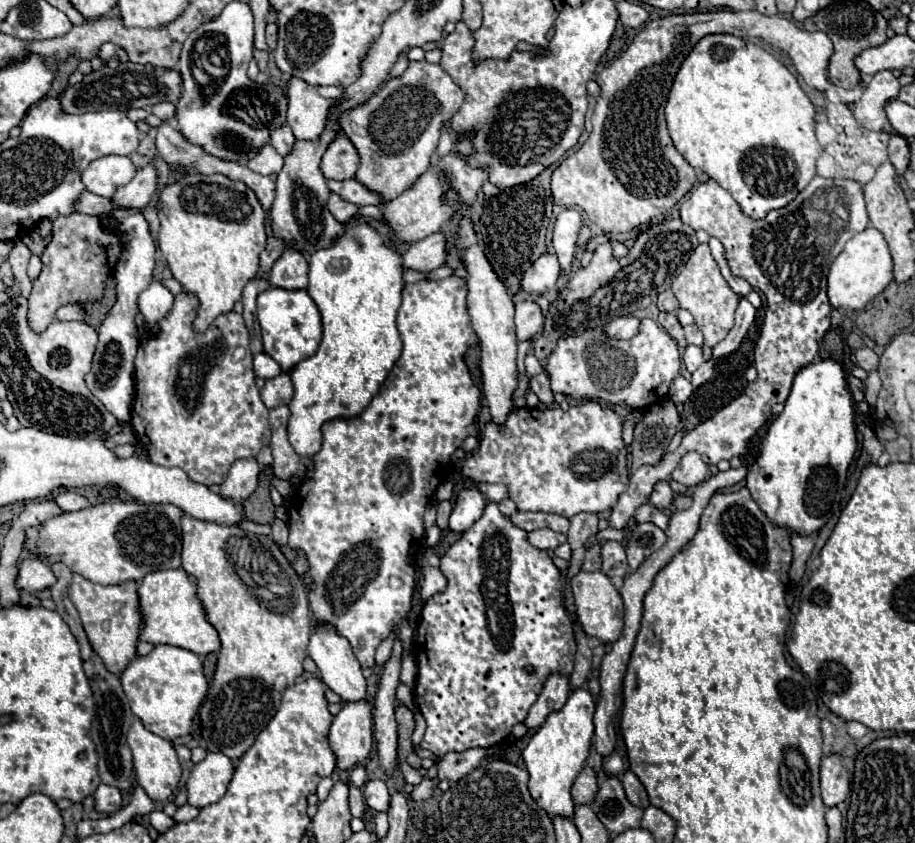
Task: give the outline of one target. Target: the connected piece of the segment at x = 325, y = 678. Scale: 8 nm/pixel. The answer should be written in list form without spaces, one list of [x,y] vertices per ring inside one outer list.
[[[314,626],[312,634],[310,634],[310,644],[308,644],[308,654],[310,658],[316,662],[318,672],[320,672],[320,680],[332,690],[336,692],[342,702],[360,702],[366,698],[366,678],[362,676],[362,668],[356,662],[356,656],[350,650],[350,644],[346,638],[338,636],[332,626]]]

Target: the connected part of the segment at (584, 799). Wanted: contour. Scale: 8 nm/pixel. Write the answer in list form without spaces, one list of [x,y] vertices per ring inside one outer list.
[[[584,766],[584,770],[578,774],[578,778],[572,784],[572,800],[576,806],[580,804],[590,804],[594,794],[598,790],[598,782],[596,782],[596,774],[590,766]]]

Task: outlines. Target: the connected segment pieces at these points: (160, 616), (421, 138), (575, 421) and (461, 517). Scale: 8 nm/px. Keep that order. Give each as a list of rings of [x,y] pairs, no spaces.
[[[184,568],[176,570],[158,570],[146,574],[138,586],[138,606],[142,614],[140,640],[154,646],[168,644],[190,650],[198,656],[206,656],[220,648],[220,640],[212,624],[204,618],[200,600],[196,598],[196,580],[186,574]]]
[[[422,60],[422,62],[410,62],[402,76],[392,78],[378,94],[374,94],[364,104],[358,104],[350,110],[334,108],[338,112],[340,128],[352,140],[352,144],[360,154],[360,168],[356,172],[356,180],[368,190],[376,192],[382,198],[382,202],[398,198],[420,178],[420,174],[424,174],[424,170],[428,170],[430,158],[438,146],[440,128],[460,108],[462,100],[464,92],[452,82],[452,78],[448,78],[448,74],[444,74],[444,70],[438,64]]]
[[[584,400],[576,406],[570,406],[568,410],[562,408],[514,408],[504,424],[496,424],[496,422],[488,422],[484,428],[484,436],[479,442],[478,450],[472,452],[472,456],[468,456],[464,460],[462,466],[462,474],[466,478],[470,478],[472,482],[500,482],[508,488],[508,498],[514,500],[518,512],[548,512],[548,514],[558,514],[558,516],[566,516],[572,518],[580,512],[602,512],[608,510],[616,504],[618,496],[626,490],[628,482],[626,482],[626,444],[622,440],[622,432],[620,432],[620,424],[624,422],[624,418],[620,414],[616,414],[612,408],[602,406],[596,400]]]
[[[462,490],[454,502],[452,514],[450,514],[450,530],[464,532],[468,526],[472,526],[484,512],[486,498],[478,490]]]

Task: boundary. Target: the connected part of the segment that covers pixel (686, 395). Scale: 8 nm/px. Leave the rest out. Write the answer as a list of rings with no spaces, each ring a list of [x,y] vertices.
[[[680,375],[673,381],[668,393],[668,399],[674,403],[685,403],[692,396],[694,390],[695,388],[692,386],[690,380]]]

